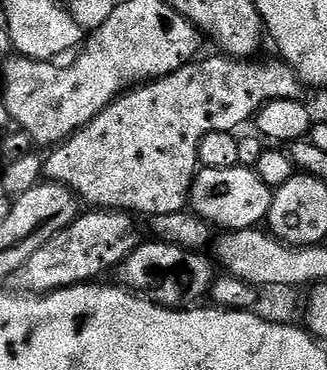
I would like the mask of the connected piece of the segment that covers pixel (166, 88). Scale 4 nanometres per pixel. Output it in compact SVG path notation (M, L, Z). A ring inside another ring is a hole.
M216 55L217 57L209 57L192 61L191 64L183 66L179 71L175 71L170 77L159 77L155 81L142 84L140 87L134 87L121 94L116 101L113 101L104 111L91 118L81 130L66 141L62 141L60 145L52 150L53 153L43 161L43 173L50 182L58 185L65 185L71 192L77 194L82 202L85 201L86 206L93 209L123 209L127 213L134 215L142 215L146 213L149 219L158 217L159 215L171 215L172 213L186 212L189 203L189 189L193 185L193 180L197 178L197 170L199 162L197 160L197 152L199 151L199 143L203 143L203 139L208 133L215 131L223 131L224 133L233 133L237 131L240 125L245 125L256 118L257 113L269 101L273 100L302 100L303 86L297 72L291 66L280 59L274 61L261 61L262 59L238 59L236 57L227 57L224 55Z

